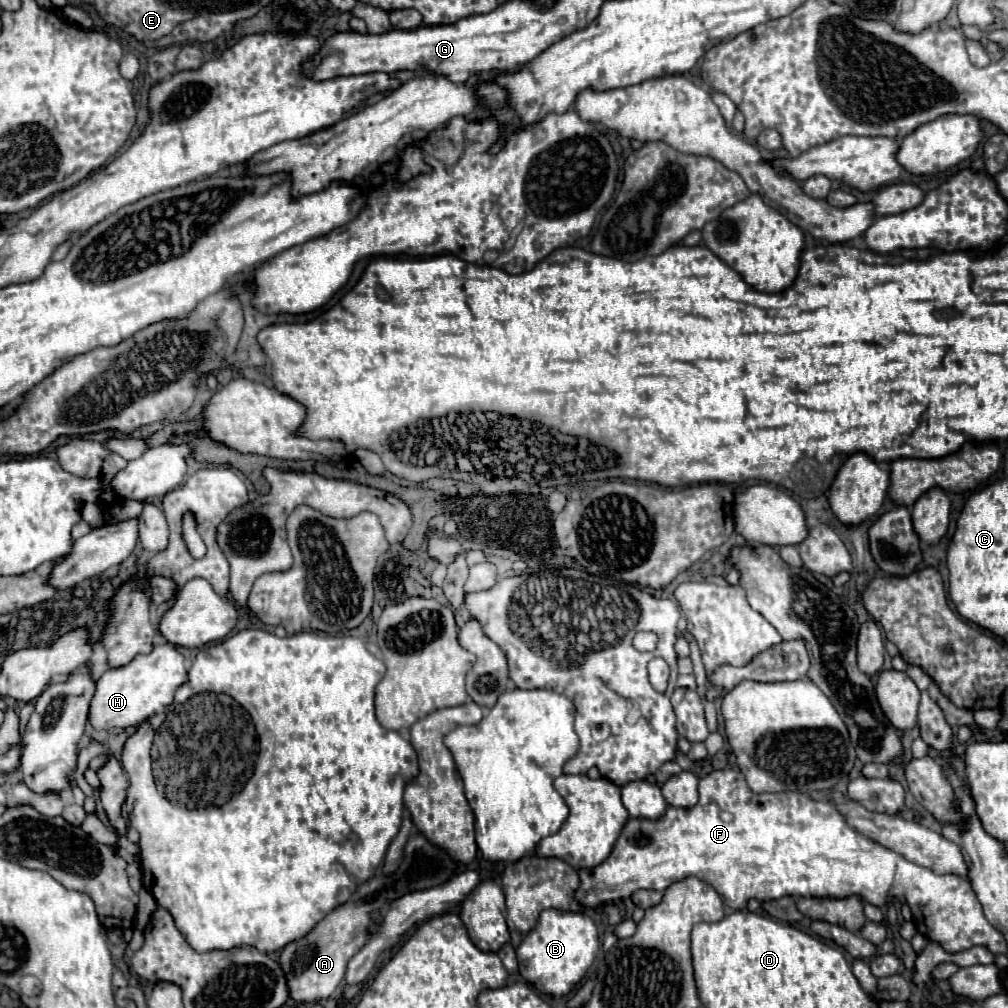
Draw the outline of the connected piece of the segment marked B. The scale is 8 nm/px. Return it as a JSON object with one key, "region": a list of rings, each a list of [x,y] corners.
{"region":[[[543,910],[537,926],[525,934],[523,942],[517,948],[517,958],[521,964],[519,972],[537,990],[553,998],[563,998],[581,982],[587,968],[593,964],[597,950],[599,932],[589,916],[577,912]]]}

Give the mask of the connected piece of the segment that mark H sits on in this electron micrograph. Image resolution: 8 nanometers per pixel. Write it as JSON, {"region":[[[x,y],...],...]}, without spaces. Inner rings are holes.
{"region":[[[159,644],[149,654],[135,656],[129,664],[121,668],[111,668],[97,680],[97,690],[89,710],[91,726],[95,730],[109,730],[113,726],[139,726],[153,714],[163,712],[171,704],[175,690],[187,680],[189,678],[185,658],[177,652],[173,644]]]}

